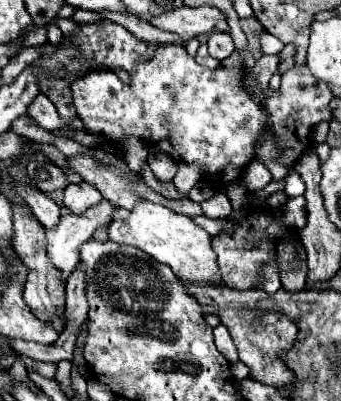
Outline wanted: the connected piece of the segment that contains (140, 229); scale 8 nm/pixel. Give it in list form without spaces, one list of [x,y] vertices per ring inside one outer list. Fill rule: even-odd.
[[[139,201],[127,221],[113,221],[107,227],[107,237],[115,243],[125,243],[149,253],[155,261],[169,265],[181,281],[197,283],[201,287],[221,287],[221,273],[211,249],[211,235],[187,215],[173,213],[151,201]]]

